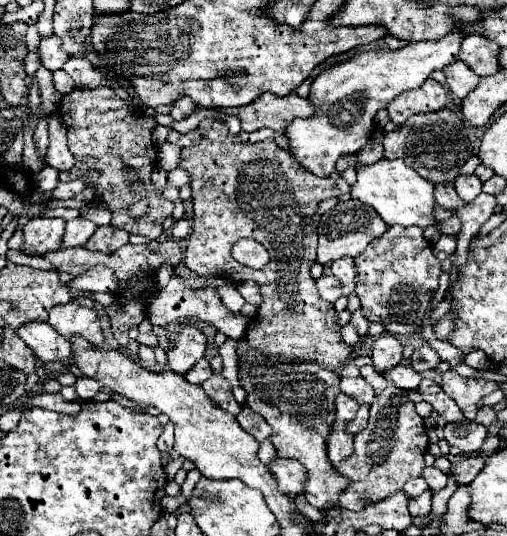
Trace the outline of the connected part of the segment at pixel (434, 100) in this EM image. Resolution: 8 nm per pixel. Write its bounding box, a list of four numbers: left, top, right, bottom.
[389,78,447,126]

